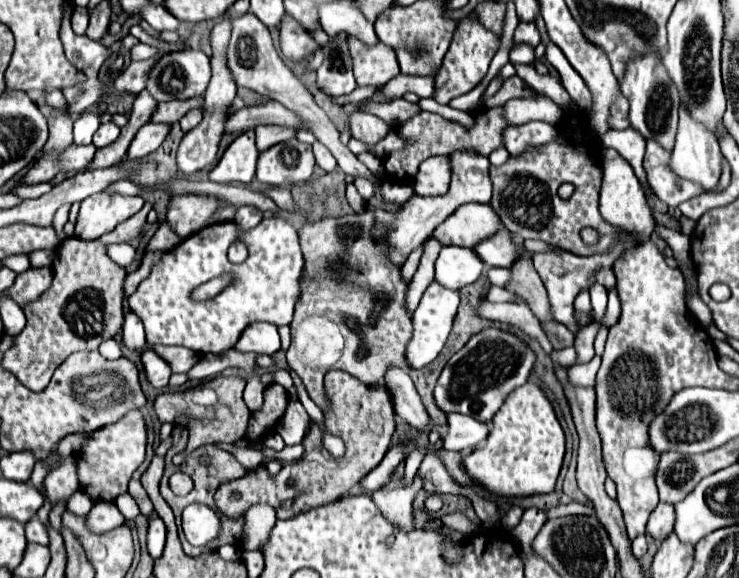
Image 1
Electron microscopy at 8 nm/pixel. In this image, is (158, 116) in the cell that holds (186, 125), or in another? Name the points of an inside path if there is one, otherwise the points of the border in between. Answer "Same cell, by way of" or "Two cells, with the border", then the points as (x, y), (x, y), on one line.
Two cells, with the border (180, 122), (180, 120), (189, 111), (191, 111), (191, 109), (203, 110)

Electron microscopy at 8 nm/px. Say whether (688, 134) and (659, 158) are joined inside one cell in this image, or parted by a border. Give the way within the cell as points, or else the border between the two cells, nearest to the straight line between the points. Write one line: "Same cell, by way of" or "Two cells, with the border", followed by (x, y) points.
Two cells, with the border (671, 153), (670, 170), (677, 177), (680, 177), (681, 179), (690, 182), (695, 182), (697, 185), (700, 185), (703, 188), (703, 192)

